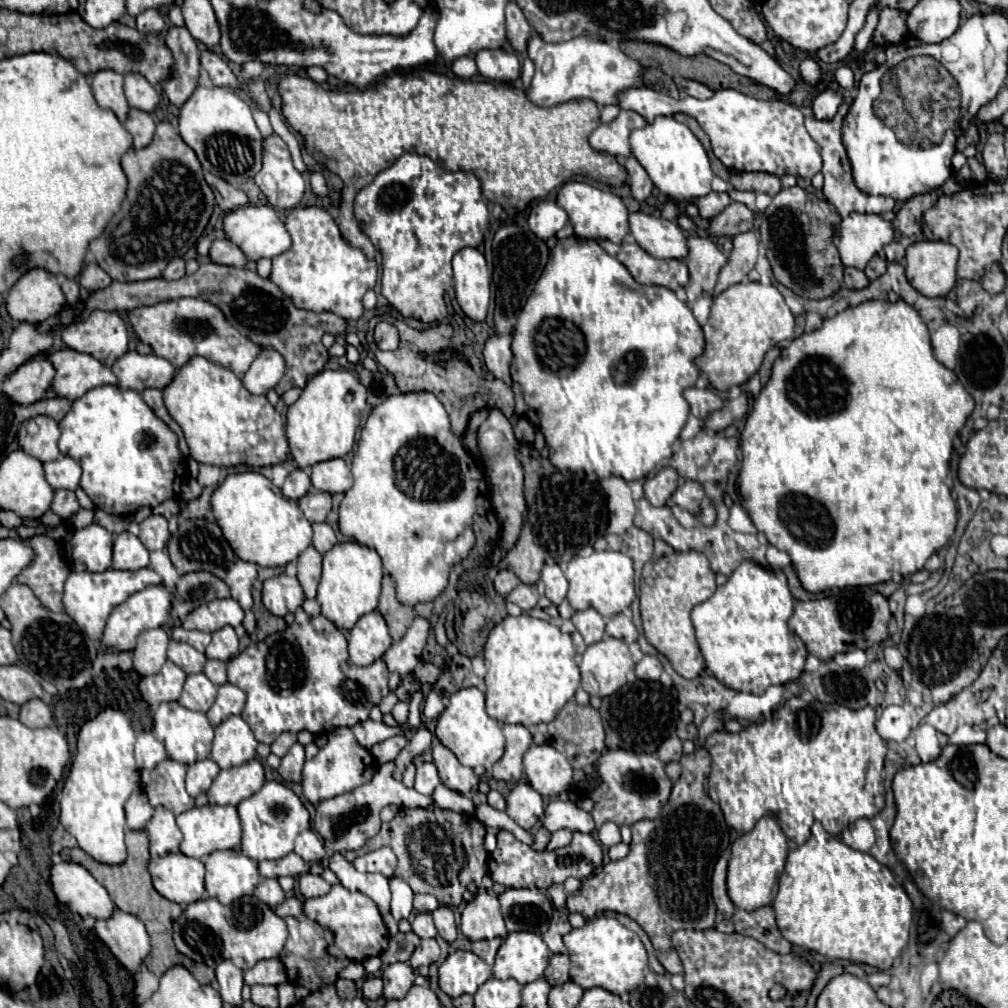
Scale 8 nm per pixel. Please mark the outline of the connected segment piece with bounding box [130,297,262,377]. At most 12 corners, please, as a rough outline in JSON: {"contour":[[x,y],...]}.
{"contour":[[200,297],[130,311],[142,343],[242,377],[262,349]]}

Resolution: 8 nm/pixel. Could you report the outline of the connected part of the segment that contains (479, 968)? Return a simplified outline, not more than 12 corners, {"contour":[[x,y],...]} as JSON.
{"contour":[[456,949],[440,965],[440,989],[474,995],[492,967]]}

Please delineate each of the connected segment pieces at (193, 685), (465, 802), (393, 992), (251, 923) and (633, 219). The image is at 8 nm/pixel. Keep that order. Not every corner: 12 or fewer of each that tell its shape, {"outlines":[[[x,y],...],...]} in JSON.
{"outlines":[[[204,673],[188,675],[178,703],[206,713],[218,687]],[[442,783],[432,791],[428,809],[474,815],[476,805]],[[394,963],[382,971],[384,999],[406,997],[414,969]],[[256,897],[202,899],[174,921],[176,949],[248,971],[276,959],[286,923]],[[630,213],[630,233],[656,259],[684,259],[688,241],[672,221]]]}

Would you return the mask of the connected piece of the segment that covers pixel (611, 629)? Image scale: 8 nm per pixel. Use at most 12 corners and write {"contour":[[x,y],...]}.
{"contour":[[624,613],[608,619],[606,633],[628,643],[638,639],[634,623]]}

